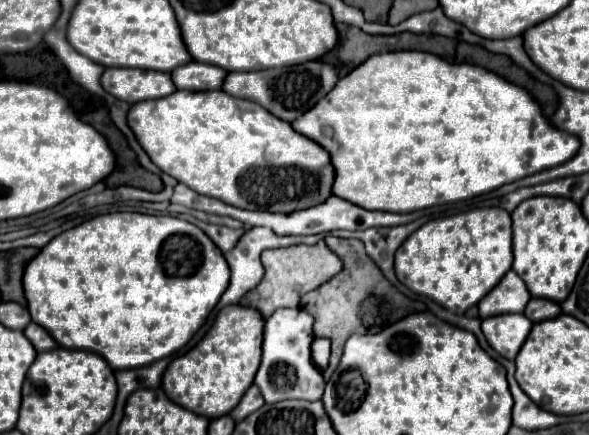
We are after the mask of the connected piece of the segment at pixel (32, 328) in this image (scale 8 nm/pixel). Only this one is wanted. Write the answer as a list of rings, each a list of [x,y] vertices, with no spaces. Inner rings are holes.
[[[30,322],[26,328],[24,328],[24,336],[32,342],[32,346],[38,350],[38,352],[46,352],[46,350],[54,350],[58,344],[54,342],[54,338],[42,330],[42,326],[36,326],[34,322]]]

